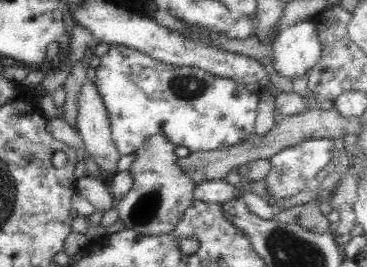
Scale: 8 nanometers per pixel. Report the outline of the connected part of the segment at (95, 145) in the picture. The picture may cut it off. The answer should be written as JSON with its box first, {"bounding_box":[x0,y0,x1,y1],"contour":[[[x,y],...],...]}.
{"bounding_box":[78,80,122,182],"contour":[[[87,80],[83,83],[78,105],[78,132],[83,139],[85,150],[99,166],[104,180],[108,182],[109,178],[119,172],[117,163],[122,154],[112,139],[107,109],[93,83]]]}

